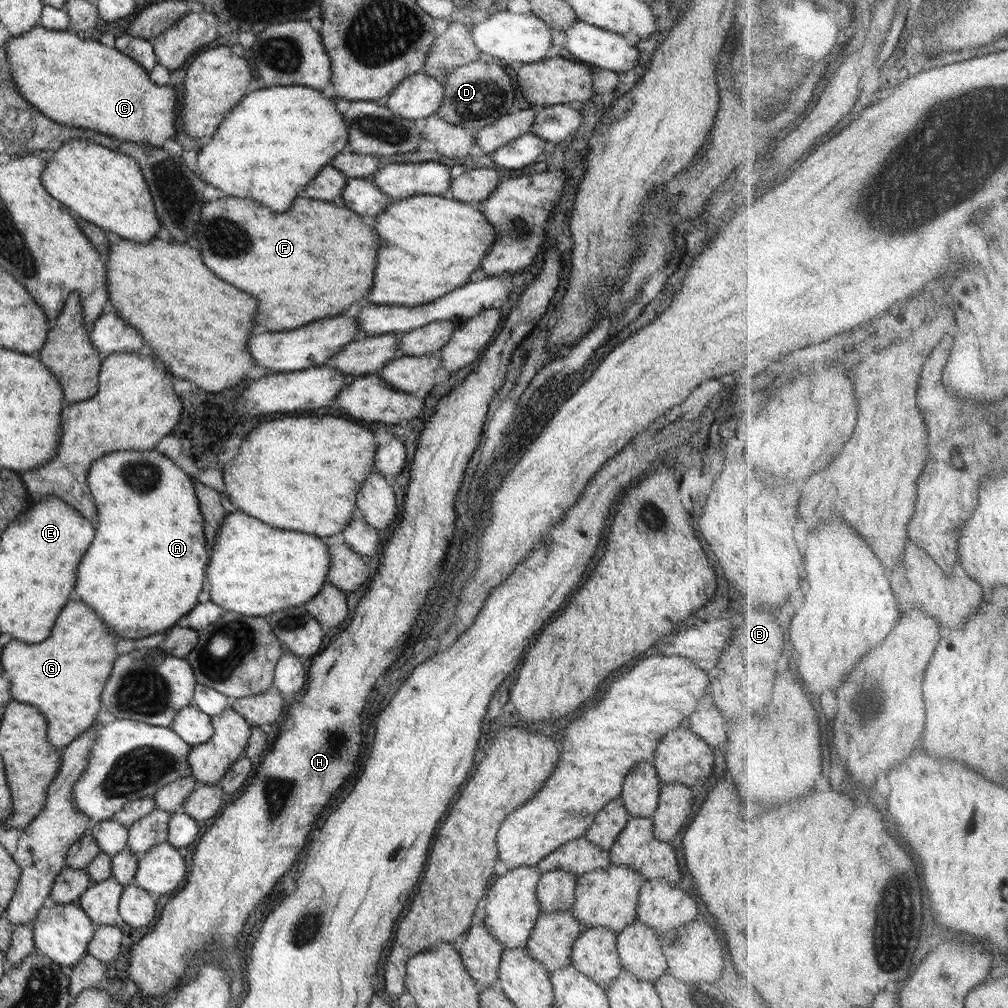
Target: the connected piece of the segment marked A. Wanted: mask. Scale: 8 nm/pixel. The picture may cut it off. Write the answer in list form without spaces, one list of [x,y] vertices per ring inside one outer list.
[[[154,448],[146,451],[122,450],[110,452],[110,454],[100,457],[92,463],[86,482],[92,496],[94,496],[94,500],[96,500],[98,522],[92,522],[96,538],[90,544],[90,548],[86,550],[84,558],[80,560],[78,576],[76,576],[76,590],[74,592],[78,594],[78,598],[82,602],[86,602],[90,608],[94,608],[94,612],[100,616],[100,620],[104,620],[104,624],[108,628],[112,628],[122,638],[134,638],[136,640],[136,638],[144,638],[166,632],[168,628],[172,628],[182,616],[186,616],[198,604],[198,594],[204,588],[204,574],[206,574],[208,552],[206,552],[206,542],[204,542],[204,520],[196,496],[196,490],[194,490],[193,478],[184,472],[172,458],[164,456],[162,452],[158,452]]]

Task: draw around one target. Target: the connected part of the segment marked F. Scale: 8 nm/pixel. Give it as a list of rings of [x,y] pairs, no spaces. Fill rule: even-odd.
[[[219,198],[208,204],[202,202],[200,210],[196,226],[200,256],[218,278],[258,300],[254,330],[266,328],[282,332],[310,324],[310,320],[336,316],[354,304],[356,298],[364,298],[372,288],[378,236],[374,236],[372,228],[364,224],[360,216],[344,206],[334,206],[322,200],[296,198],[288,212],[276,214],[252,200]]]

